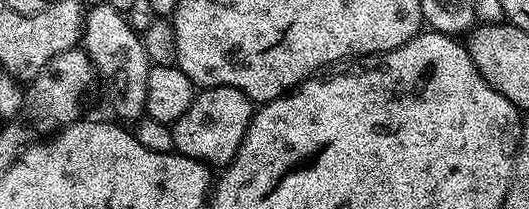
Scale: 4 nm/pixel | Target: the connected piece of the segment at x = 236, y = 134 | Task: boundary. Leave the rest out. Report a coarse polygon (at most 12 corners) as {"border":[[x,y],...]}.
{"border":[[199,88],[174,121],[174,148],[207,167],[236,155],[255,102]]}

